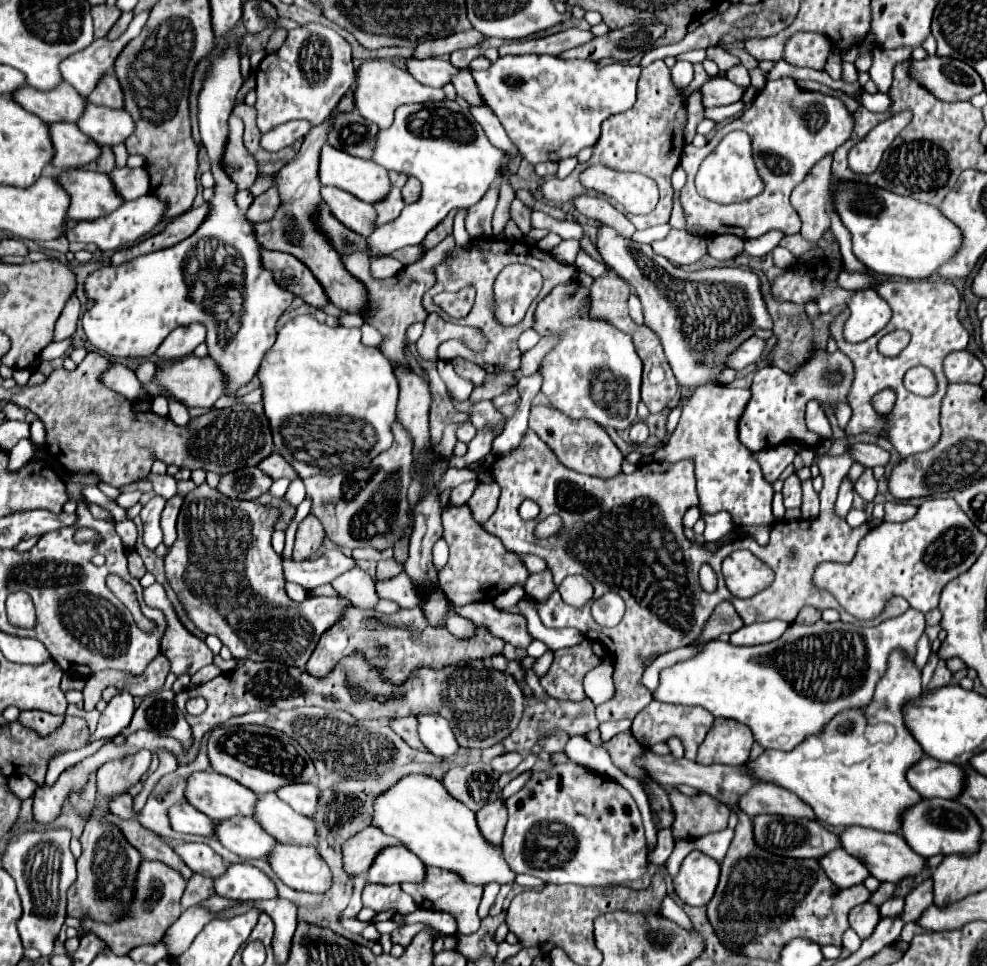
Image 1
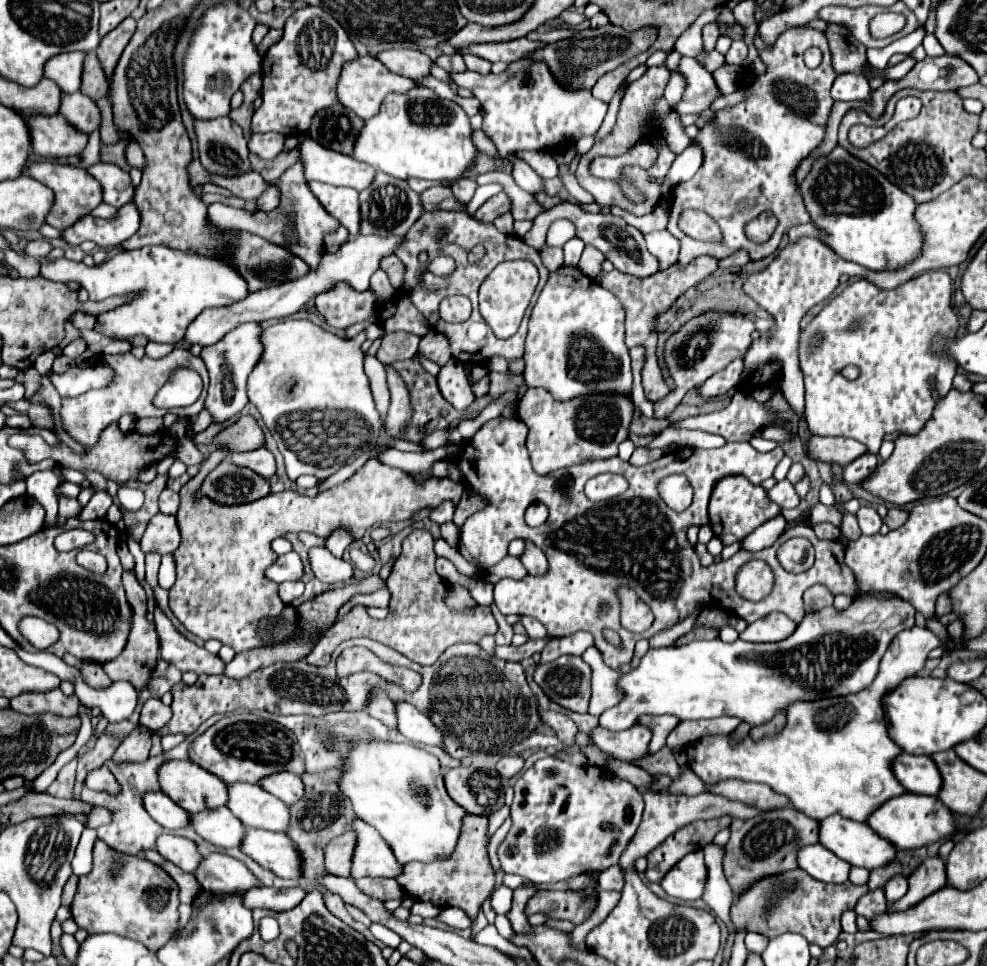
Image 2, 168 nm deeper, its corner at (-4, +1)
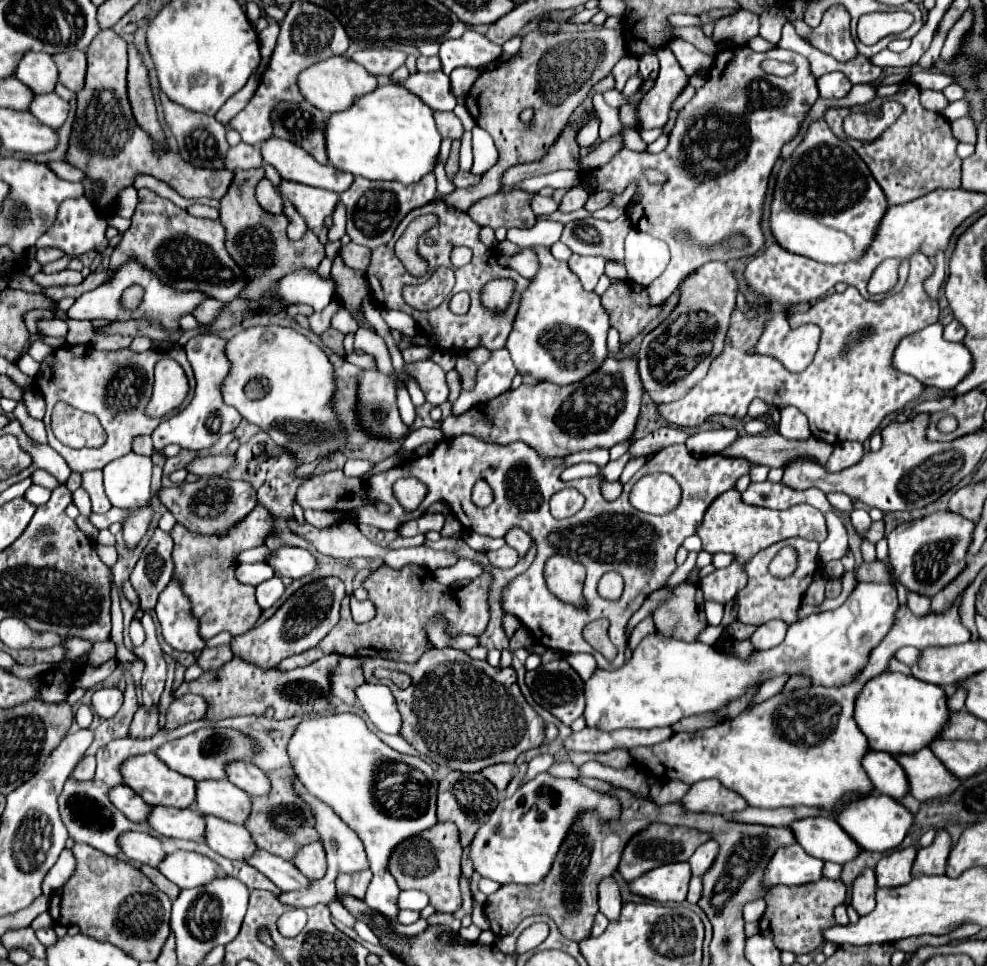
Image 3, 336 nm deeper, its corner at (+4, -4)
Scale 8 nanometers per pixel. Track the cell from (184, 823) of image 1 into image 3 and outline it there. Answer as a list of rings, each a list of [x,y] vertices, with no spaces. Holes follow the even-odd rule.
[[[116,786],[110,790],[108,794],[112,798],[112,804],[132,822],[138,824],[146,824],[148,822],[148,814],[152,812],[152,806],[146,804],[132,788],[128,786]]]

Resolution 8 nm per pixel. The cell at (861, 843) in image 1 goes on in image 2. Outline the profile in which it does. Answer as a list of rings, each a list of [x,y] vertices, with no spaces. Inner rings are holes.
[[[840,815],[826,817],[820,821],[820,845],[836,853],[836,857],[848,861],[854,867],[864,867],[864,869],[878,869],[890,863],[896,855],[894,845],[890,845],[886,839],[878,837],[866,823],[854,823],[850,819],[844,819]]]

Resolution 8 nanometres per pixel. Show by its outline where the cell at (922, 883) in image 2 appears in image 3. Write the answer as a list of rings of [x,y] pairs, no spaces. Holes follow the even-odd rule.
[[[938,830],[936,840],[928,848],[920,848],[912,866],[912,876],[942,876],[952,842],[944,830]]]

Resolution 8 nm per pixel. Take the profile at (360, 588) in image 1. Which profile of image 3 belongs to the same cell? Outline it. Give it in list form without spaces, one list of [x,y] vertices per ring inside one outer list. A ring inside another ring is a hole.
[[[288,546],[288,548],[280,548],[278,552],[272,552],[268,564],[276,570],[276,574],[284,578],[302,578],[318,568],[316,558],[308,550],[296,546]]]

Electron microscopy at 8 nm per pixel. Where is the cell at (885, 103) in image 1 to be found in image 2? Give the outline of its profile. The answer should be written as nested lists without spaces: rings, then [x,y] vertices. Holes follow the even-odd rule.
[[[842,73],[832,85],[832,99],[836,101],[866,101],[870,99],[870,85],[858,73]]]

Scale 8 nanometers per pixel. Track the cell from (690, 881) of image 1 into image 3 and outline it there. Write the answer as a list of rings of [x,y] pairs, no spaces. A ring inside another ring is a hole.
[[[674,862],[646,872],[630,882],[634,894],[656,902],[684,902],[688,894],[688,882],[692,878],[688,862]]]

